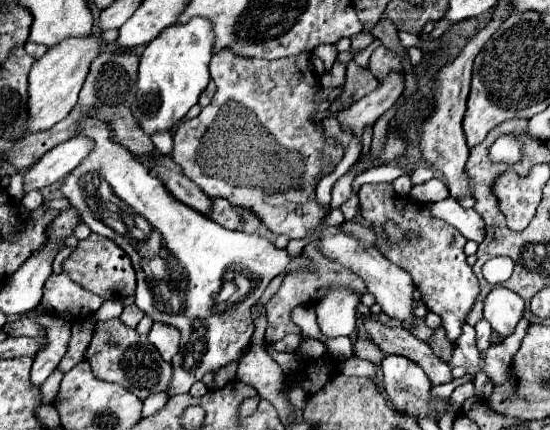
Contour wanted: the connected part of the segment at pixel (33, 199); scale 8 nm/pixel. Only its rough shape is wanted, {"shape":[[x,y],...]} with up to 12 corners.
{"shape":[[41,191],[25,193],[21,203],[33,211],[43,203]]}

